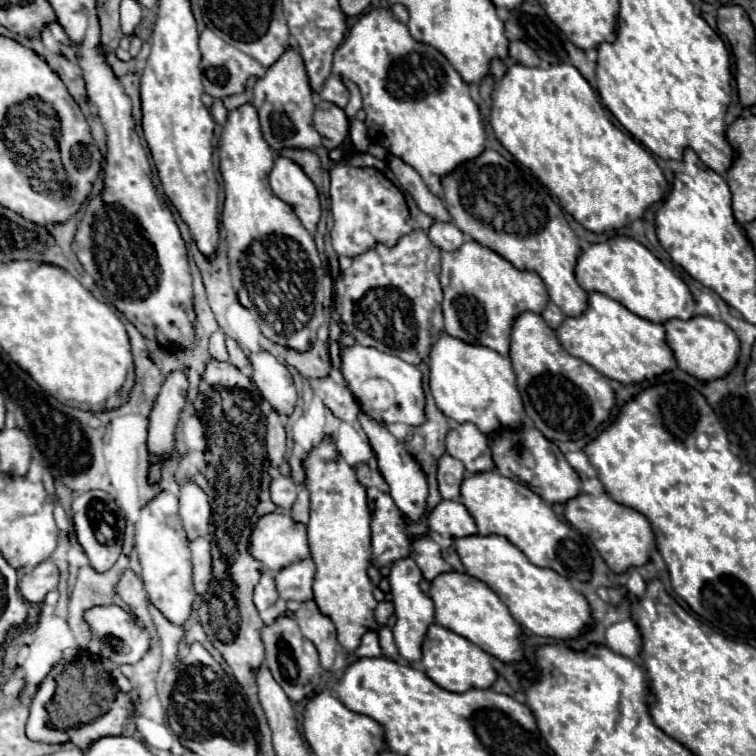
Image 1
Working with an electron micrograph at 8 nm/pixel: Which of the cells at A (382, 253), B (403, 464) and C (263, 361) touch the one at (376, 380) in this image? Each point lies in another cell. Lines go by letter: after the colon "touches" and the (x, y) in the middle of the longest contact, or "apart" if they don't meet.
A: touches (386, 352)
B: touches (372, 416)
C: apart

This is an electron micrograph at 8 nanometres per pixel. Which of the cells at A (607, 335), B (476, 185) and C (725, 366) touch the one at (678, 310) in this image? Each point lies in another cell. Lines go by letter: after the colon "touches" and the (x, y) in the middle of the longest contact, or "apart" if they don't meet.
A: touches (625, 307)
B: touches (574, 272)
C: touches (678, 318)

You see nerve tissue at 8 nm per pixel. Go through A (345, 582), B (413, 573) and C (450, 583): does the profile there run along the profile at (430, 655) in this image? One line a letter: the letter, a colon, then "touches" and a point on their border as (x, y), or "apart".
A: apart
B: touches (422, 643)
C: touches (464, 637)

